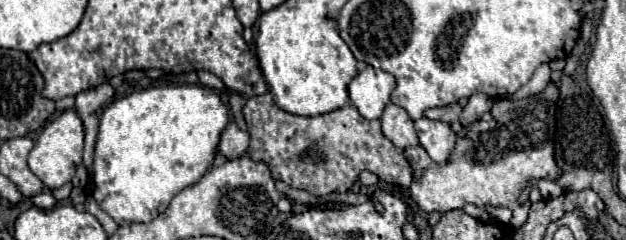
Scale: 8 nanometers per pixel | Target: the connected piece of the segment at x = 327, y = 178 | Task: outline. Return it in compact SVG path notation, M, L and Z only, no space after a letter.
M268 92L264 96L248 98L248 102L244 106L244 118L248 124L248 132L250 132L248 156L254 160L264 160L270 166L272 178L282 180L292 188L300 188L300 190L306 190L316 196L324 196L330 192L346 192L358 180L358 174L362 170L370 170L382 182L396 184L400 188L408 188L412 184L412 166L406 160L404 150L396 148L392 142L388 142L388 138L384 138L384 134L380 130L380 120L362 118L358 114L358 110L350 104L344 108L338 108L334 112L314 116L314 118L294 116L294 114L288 114L282 108L278 108L274 104L272 94Z

